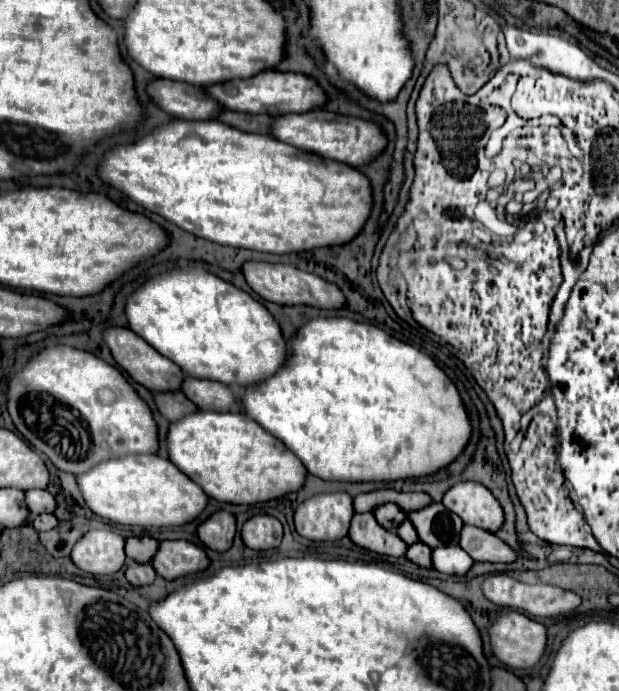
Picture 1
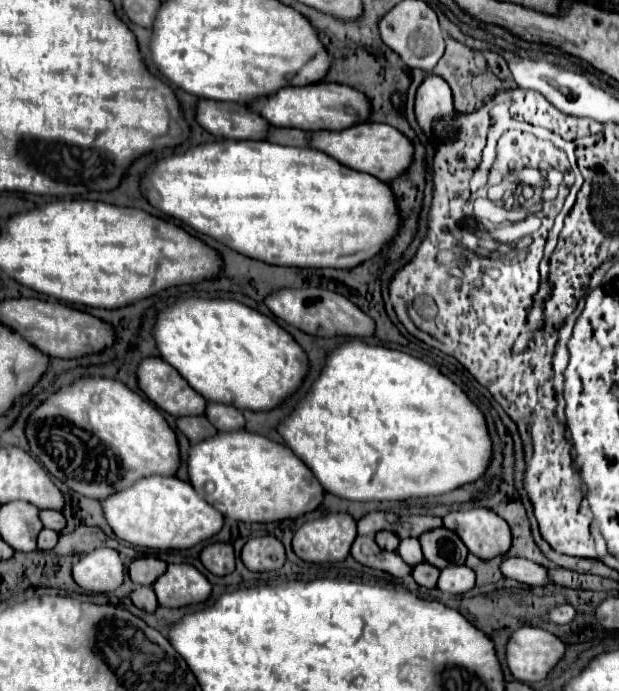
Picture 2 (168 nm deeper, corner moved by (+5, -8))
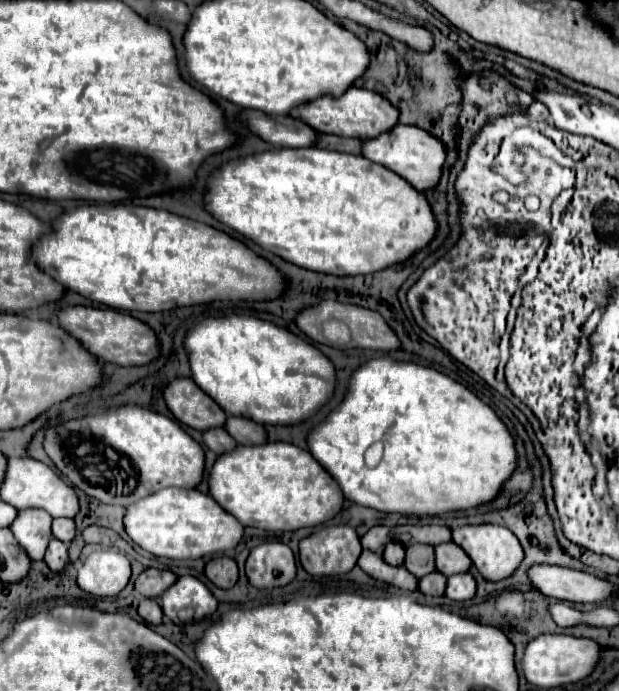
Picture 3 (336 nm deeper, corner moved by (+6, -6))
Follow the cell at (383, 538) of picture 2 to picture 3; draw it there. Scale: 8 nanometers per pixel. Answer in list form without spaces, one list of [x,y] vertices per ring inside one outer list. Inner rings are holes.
[[[388,542],[384,546],[384,560],[392,566],[400,566],[404,562],[404,546],[400,542]]]

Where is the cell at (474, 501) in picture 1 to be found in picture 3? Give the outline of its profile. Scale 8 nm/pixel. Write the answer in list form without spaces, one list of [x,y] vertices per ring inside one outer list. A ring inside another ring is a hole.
[[[498,524],[456,526],[456,528],[452,528],[452,540],[472,558],[472,562],[480,570],[480,574],[492,582],[508,578],[518,568],[518,564],[522,562],[522,556],[524,556],[518,538],[508,528],[498,526]]]

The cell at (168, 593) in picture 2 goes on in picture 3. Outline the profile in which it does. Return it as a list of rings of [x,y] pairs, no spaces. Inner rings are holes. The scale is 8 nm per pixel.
[[[180,576],[170,588],[164,590],[160,596],[160,606],[164,614],[176,622],[178,610],[192,608],[196,620],[216,612],[218,600],[212,596],[212,592],[194,576]]]

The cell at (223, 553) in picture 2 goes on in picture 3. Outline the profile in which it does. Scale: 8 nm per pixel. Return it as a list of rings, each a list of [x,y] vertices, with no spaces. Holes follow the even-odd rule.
[[[228,556],[210,560],[206,564],[206,570],[204,572],[206,572],[208,580],[212,580],[220,588],[230,588],[238,580],[238,566],[236,566],[234,558],[228,558]]]

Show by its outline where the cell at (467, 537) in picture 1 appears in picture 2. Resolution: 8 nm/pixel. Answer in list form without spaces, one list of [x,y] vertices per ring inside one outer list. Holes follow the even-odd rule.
[[[523,558],[503,560],[501,572],[507,578],[513,578],[513,580],[529,584],[529,586],[547,586],[547,584],[551,584],[551,576],[549,576],[549,570],[545,566],[535,564],[531,560],[523,560]]]

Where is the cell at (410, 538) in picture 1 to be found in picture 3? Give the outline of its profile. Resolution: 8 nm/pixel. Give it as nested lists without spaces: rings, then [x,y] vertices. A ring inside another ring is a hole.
[[[412,544],[406,548],[404,566],[416,576],[422,578],[434,570],[434,548],[428,544]]]

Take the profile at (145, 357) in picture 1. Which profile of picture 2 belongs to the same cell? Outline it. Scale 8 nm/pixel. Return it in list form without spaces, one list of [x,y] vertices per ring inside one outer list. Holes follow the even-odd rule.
[[[147,358],[141,362],[139,386],[147,398],[157,404],[163,412],[181,418],[181,416],[203,416],[207,400],[195,392],[185,378],[165,360]]]

